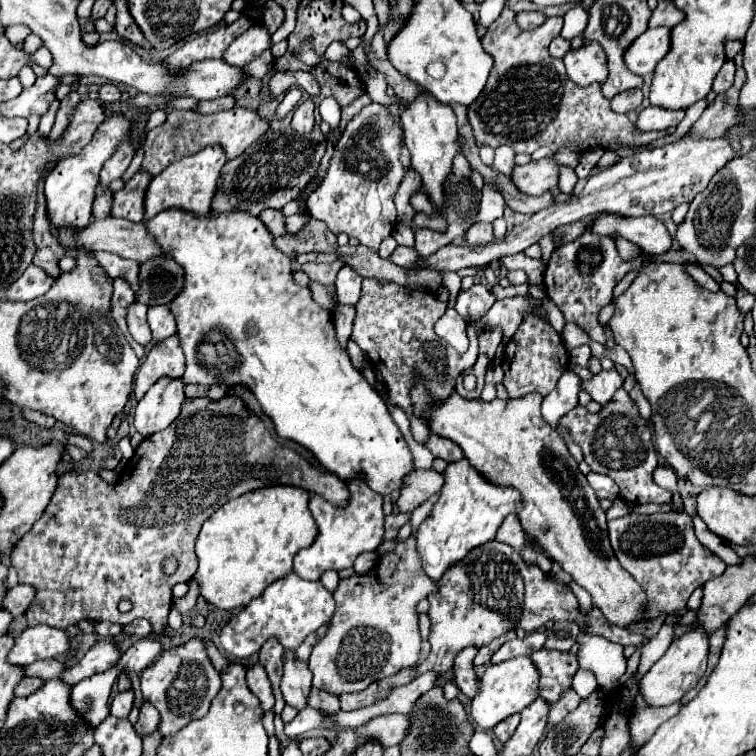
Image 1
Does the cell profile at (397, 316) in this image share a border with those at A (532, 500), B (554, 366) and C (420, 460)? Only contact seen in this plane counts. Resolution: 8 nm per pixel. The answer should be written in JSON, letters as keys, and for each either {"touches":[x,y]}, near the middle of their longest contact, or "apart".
{"A":{"touches":[430,398]},"B":{"touches":[520,323]},"C":{"touches":[417,442]}}

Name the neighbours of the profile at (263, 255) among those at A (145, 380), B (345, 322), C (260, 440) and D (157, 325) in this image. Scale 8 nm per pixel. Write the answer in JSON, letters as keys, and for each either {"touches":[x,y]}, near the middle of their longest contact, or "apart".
{"A":{"touches":[183,353]},"B":{"touches":[335,333]},"C":{"touches":[334,474]},"D":{"touches":[173,317]}}

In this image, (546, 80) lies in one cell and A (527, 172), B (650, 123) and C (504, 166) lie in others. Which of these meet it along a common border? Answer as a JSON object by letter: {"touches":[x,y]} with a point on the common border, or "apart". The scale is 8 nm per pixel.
{"A":{"touches":[569,146]},"B":{"touches":[648,130]},"C":{"touches":[508,146]}}

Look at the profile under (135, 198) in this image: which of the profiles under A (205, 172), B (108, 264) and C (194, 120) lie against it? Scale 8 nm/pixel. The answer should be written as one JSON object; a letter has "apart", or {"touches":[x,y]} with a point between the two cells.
{"A":{"touches":[144,198]},"B":"apart","C":{"touches":[147,171]}}

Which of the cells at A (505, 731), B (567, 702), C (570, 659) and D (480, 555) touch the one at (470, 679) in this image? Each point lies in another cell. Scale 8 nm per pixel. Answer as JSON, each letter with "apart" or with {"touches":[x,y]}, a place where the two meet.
{"A":"apart","B":"apart","C":"apart","D":{"touches":[461,651]}}

